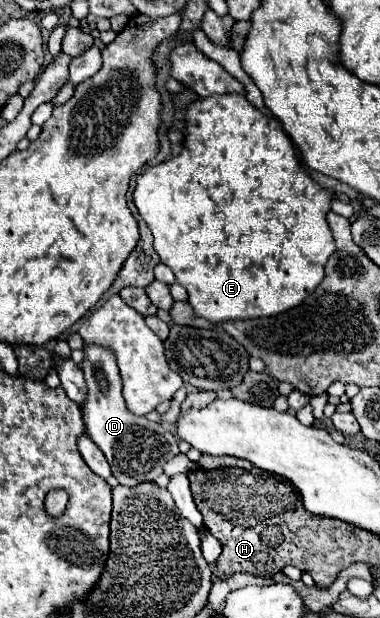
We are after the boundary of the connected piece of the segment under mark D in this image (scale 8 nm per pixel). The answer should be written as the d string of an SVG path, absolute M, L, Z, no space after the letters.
M85 348L85 362L83 362L85 382L87 382L87 396L81 404L83 420L87 426L89 438L101 448L105 454L113 476L123 486L137 486L139 482L153 482L161 472L163 464L179 454L177 438L169 432L163 424L155 424L145 416L133 414L125 398L121 394L121 376L113 354L105 348Z

